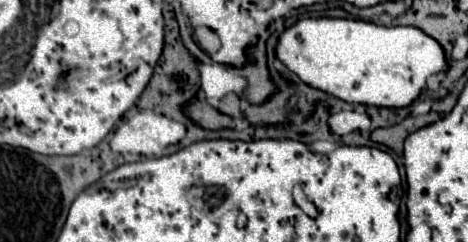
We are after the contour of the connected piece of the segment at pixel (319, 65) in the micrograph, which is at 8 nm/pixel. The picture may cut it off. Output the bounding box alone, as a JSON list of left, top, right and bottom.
[276,19,446,107]

